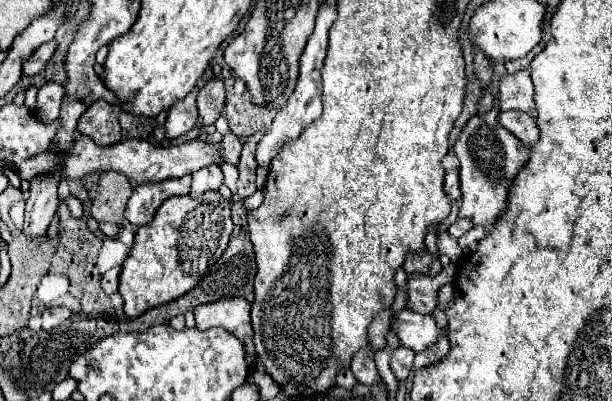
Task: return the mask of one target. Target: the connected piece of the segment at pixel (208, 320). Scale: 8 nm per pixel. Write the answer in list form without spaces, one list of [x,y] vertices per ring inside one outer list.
[[[221,299],[219,303],[207,303],[195,309],[197,329],[205,331],[211,327],[223,327],[237,335],[247,347],[247,367],[255,365],[257,353],[253,347],[253,327],[251,327],[251,305],[245,299]]]

